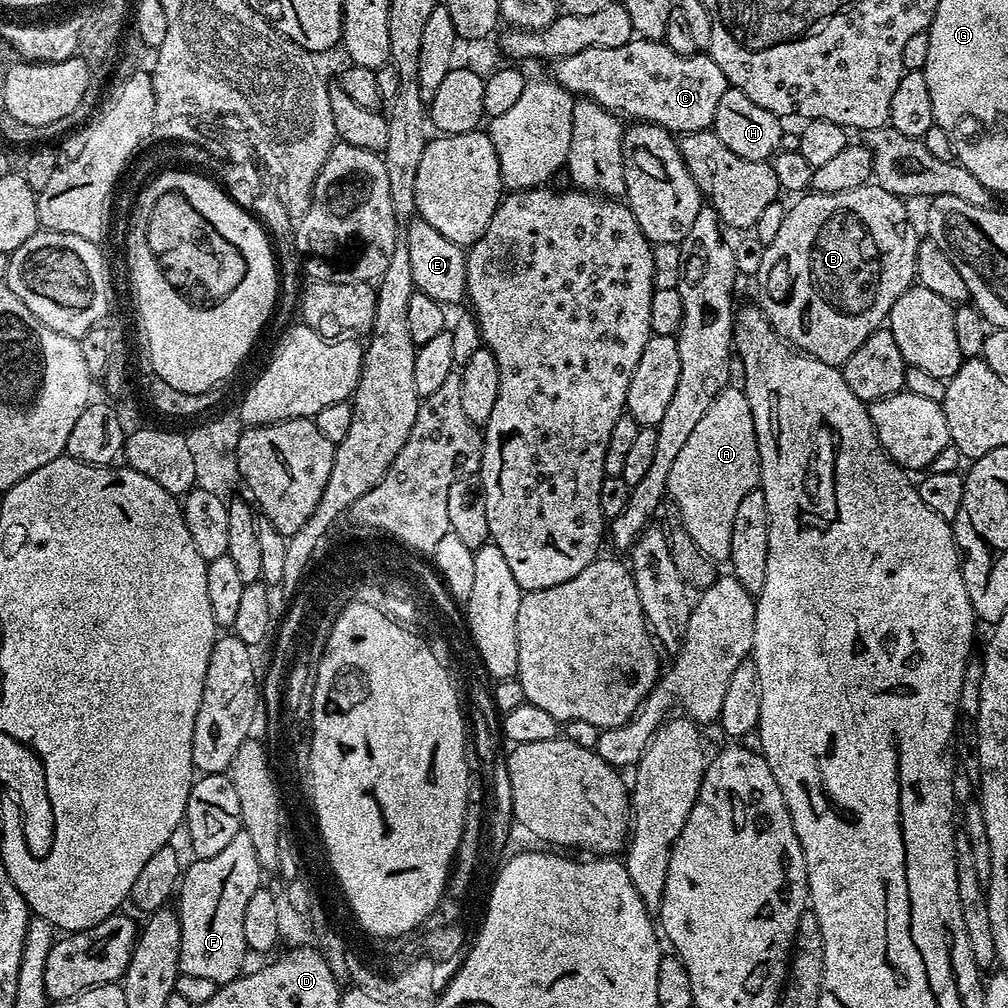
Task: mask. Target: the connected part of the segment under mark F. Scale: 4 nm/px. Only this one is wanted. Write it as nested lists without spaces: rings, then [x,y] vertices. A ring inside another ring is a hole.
[[[243,830],[238,834],[234,834],[234,838],[221,850],[220,853],[214,854],[214,858],[202,858],[201,860],[193,859],[192,865],[185,867],[182,872],[182,879],[178,885],[178,911],[180,913],[180,925],[182,926],[182,950],[180,951],[180,971],[186,974],[194,974],[198,978],[210,978],[210,982],[216,985],[228,984],[235,980],[237,976],[241,975],[244,964],[244,955],[249,955],[249,948],[244,941],[242,934],[242,918],[246,915],[246,905],[250,903],[250,897],[255,894],[262,887],[262,871],[258,864],[257,853],[254,851],[253,841],[250,839],[248,833]]]

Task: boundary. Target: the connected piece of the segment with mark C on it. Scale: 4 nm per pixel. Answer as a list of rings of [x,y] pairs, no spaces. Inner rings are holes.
[[[634,38],[626,42],[626,46],[587,48],[578,54],[570,54],[561,60],[556,60],[551,68],[553,72],[551,75],[556,83],[572,93],[573,97],[597,100],[602,107],[615,112],[621,118],[629,116],[627,119],[632,122],[657,124],[673,134],[711,129],[714,114],[718,110],[718,102],[730,86],[726,74],[722,74],[722,70],[712,61],[711,56],[707,54],[683,56],[670,50],[668,44],[643,38]]]

